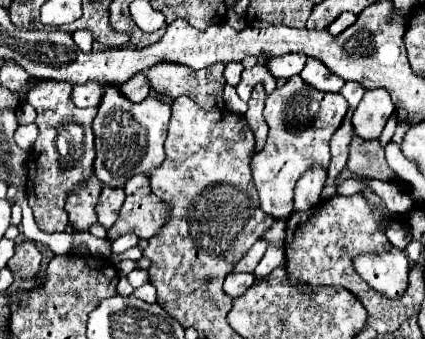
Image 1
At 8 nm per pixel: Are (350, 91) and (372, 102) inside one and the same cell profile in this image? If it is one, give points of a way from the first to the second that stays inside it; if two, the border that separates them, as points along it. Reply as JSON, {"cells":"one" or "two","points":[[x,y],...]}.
{"cells":"two","points":[[354,108],[357,108],[359,106],[361,99],[363,99],[364,94],[366,93],[366,90]]}

